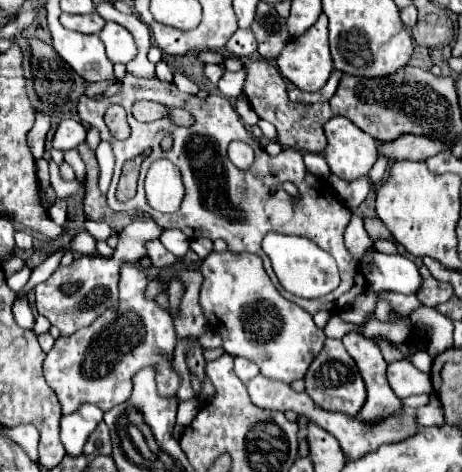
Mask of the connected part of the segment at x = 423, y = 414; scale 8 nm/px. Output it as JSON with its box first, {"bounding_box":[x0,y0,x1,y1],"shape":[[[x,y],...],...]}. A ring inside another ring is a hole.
{"bounding_box":[416,402,445,426],"shape":[[[429,402],[428,405],[416,410],[416,420],[419,425],[442,426],[445,424],[443,408],[440,402]]]}

